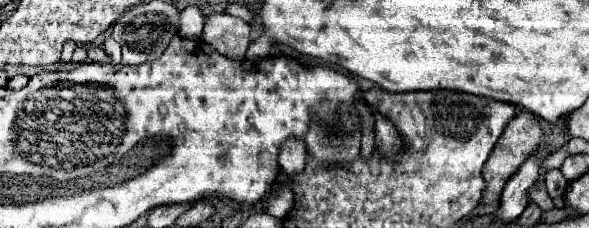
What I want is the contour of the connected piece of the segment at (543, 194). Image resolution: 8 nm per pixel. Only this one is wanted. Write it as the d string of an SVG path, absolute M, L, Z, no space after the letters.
M539 180L537 184L531 186L531 190L529 190L529 198L531 198L531 202L535 202L543 212L553 208L553 200L551 200L551 196L549 196L547 190L545 190L545 182L543 182L543 180Z

